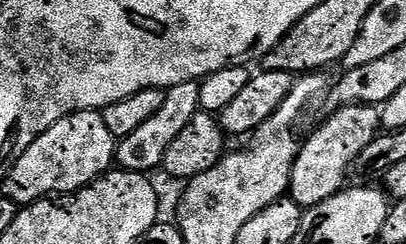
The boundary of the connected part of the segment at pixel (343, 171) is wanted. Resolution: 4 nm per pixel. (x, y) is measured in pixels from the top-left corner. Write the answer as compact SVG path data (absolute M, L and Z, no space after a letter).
M375 105L341 107L326 117L308 139L302 140L291 170L289 198L304 209L321 205L321 201L329 201L329 197L344 190L347 174L352 174L357 157L381 131L381 111Z

